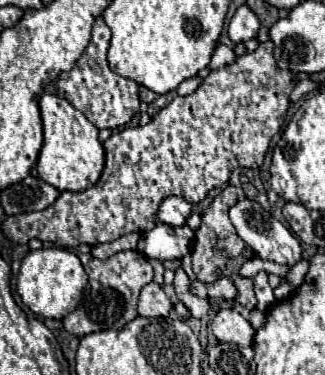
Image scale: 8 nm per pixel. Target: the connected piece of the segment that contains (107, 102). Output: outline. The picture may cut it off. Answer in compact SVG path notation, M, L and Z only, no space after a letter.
M97 17L85 53L79 57L75 67L69 73L61 73L57 81L57 95L65 97L79 111L83 111L83 115L97 129L121 129L139 111L139 85L109 69L107 63L109 39L111 39L111 29L105 25L103 17Z

